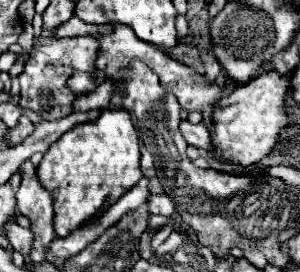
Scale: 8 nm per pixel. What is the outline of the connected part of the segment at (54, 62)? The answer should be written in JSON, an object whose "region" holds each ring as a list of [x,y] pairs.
{"region":[[[74,36],[74,38],[52,38],[34,48],[32,56],[24,64],[24,72],[18,76],[22,94],[20,106],[38,112],[44,120],[58,120],[72,112],[72,92],[66,90],[66,78],[72,72],[88,72],[98,74],[96,62],[96,38],[92,36]]]}

